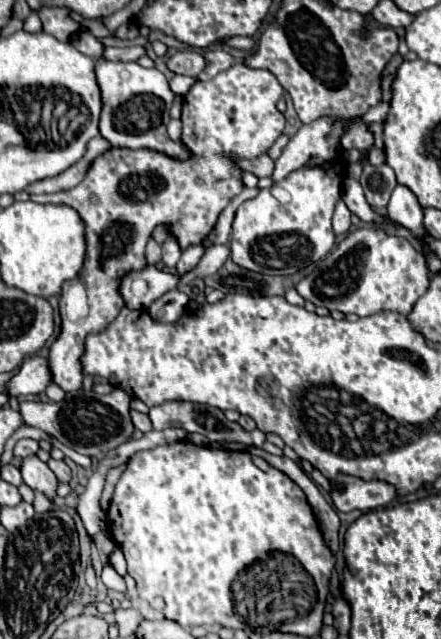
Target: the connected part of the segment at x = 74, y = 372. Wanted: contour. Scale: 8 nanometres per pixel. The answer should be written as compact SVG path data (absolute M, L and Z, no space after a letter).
M237 62L207 82L195 82L183 98L181 144L187 148L189 158L169 158L149 148L109 148L93 160L85 180L75 188L31 196L37 204L71 206L85 224L87 254L77 280L87 290L89 314L71 322L65 316L61 298L61 336L49 350L53 382L65 392L81 390L85 376L81 370L85 338L87 334L105 330L125 306L119 292L121 278L129 274L129 270L143 270L147 266L145 244L155 226L163 224L171 236L179 236L179 246L185 250L187 246L199 244L213 230L223 208L243 190L243 170L233 162L233 156L253 160L265 154L283 134L285 116L275 106L281 94L283 88L269 70L253 70Z

